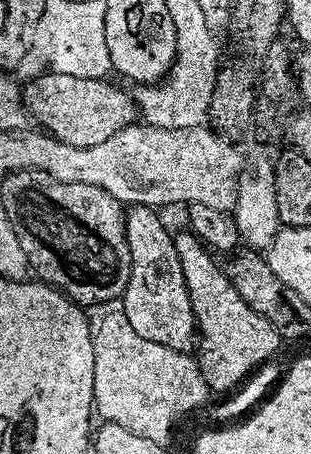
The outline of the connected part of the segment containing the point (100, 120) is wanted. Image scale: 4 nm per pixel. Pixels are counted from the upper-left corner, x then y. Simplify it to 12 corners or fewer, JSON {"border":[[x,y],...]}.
{"border":[[52,72],[22,85],[29,118],[70,147],[137,120],[111,80]]}

